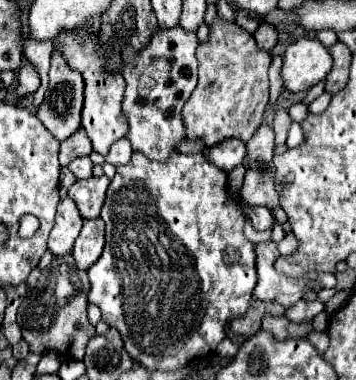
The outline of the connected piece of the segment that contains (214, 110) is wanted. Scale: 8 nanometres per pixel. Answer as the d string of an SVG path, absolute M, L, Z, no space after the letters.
M216 17L210 29L210 41L198 45L198 87L184 105L184 125L188 139L202 139L212 147L224 139L242 139L244 143L256 133L268 103L268 67L272 55L258 49L252 35L236 23Z

